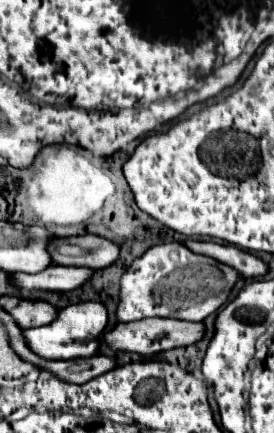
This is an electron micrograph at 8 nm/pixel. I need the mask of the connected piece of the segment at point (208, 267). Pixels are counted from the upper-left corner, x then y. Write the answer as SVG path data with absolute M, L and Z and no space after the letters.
M170 242L170 244L152 246L144 252L144 256L136 258L120 278L120 300L116 308L116 318L118 322L134 322L144 318L174 318L174 320L202 322L208 314L216 312L228 300L228 294L238 278L240 274L234 268L220 264L208 256L194 254L184 244Z

